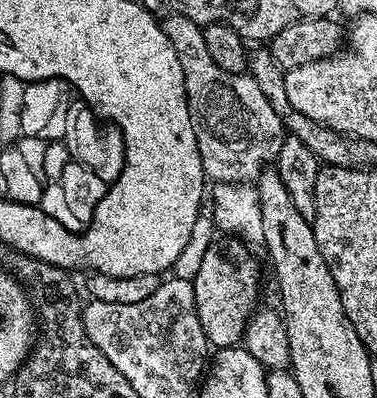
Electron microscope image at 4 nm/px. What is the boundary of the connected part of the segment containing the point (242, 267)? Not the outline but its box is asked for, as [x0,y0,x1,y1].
[192,241,261,348]

